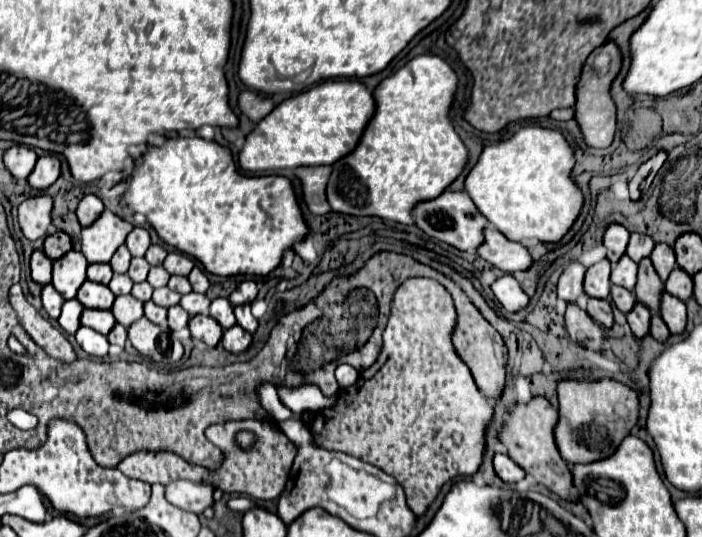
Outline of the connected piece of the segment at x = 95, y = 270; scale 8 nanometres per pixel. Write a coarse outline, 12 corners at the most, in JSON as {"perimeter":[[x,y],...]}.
{"perimeter":[[90,265],[88,279],[108,285],[112,279],[112,267]]}

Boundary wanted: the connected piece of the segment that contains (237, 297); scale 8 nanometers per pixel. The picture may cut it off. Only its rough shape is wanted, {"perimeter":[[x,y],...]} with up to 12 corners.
{"perimeter":[[242,281],[228,299],[248,305],[258,295],[254,281]]}

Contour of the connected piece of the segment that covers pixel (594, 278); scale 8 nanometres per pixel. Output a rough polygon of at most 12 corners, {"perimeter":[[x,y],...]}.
{"perimeter":[[608,259],[588,267],[584,287],[590,297],[610,297]]}

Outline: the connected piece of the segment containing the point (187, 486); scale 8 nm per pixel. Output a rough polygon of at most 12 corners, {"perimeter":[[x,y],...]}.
{"perimeter":[[178,479],[166,487],[176,507],[200,515],[214,505],[214,485]]}

